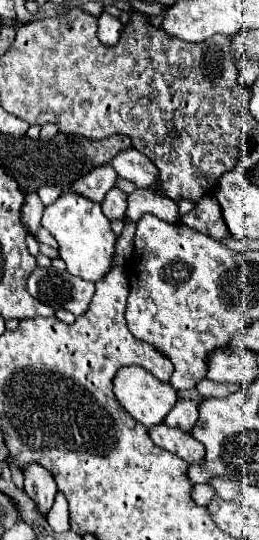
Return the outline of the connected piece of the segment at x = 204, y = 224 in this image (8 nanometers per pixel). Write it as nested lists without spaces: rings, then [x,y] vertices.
[[[203,195],[193,211],[189,211],[187,215],[181,217],[181,221],[191,227],[191,229],[197,229],[205,235],[211,235],[213,239],[225,239],[229,235],[229,229],[225,227],[225,221],[221,219],[221,211],[219,211],[219,203],[215,199],[215,195]]]

